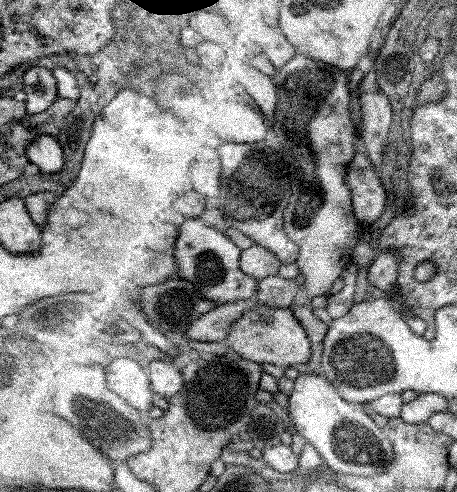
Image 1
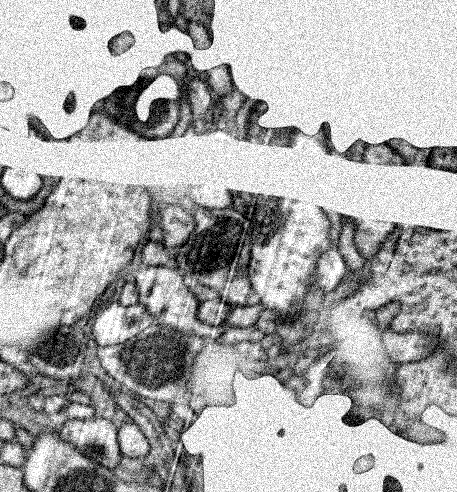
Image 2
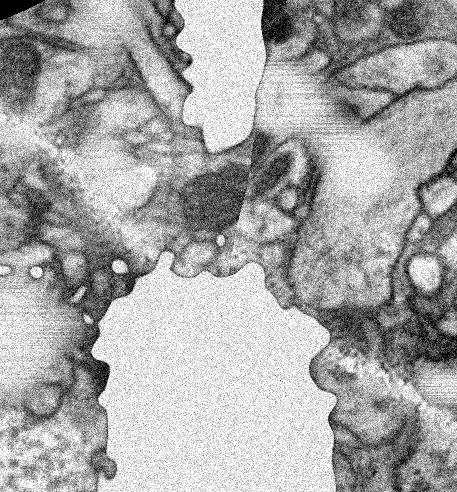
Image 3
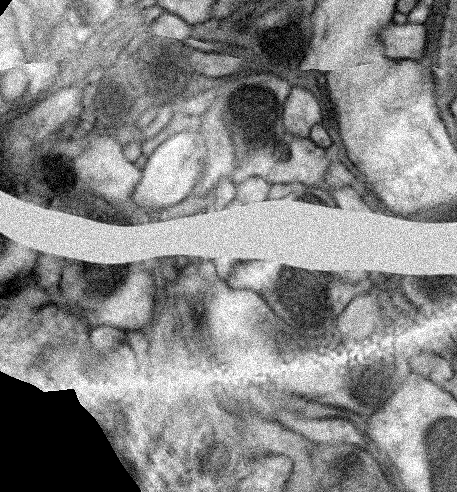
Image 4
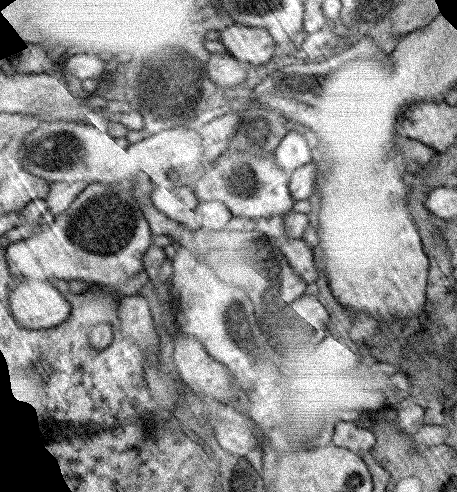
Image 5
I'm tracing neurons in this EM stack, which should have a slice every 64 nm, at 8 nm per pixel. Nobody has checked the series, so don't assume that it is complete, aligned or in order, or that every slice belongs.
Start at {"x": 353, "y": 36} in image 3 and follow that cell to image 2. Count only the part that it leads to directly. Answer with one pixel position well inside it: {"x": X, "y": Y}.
{"x": 4, "y": 430}

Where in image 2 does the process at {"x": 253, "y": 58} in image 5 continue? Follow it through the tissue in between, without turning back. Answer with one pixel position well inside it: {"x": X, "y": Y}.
{"x": 97, "y": 439}

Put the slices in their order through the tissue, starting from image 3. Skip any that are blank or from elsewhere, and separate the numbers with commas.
3, 2, 4, 1, 5

